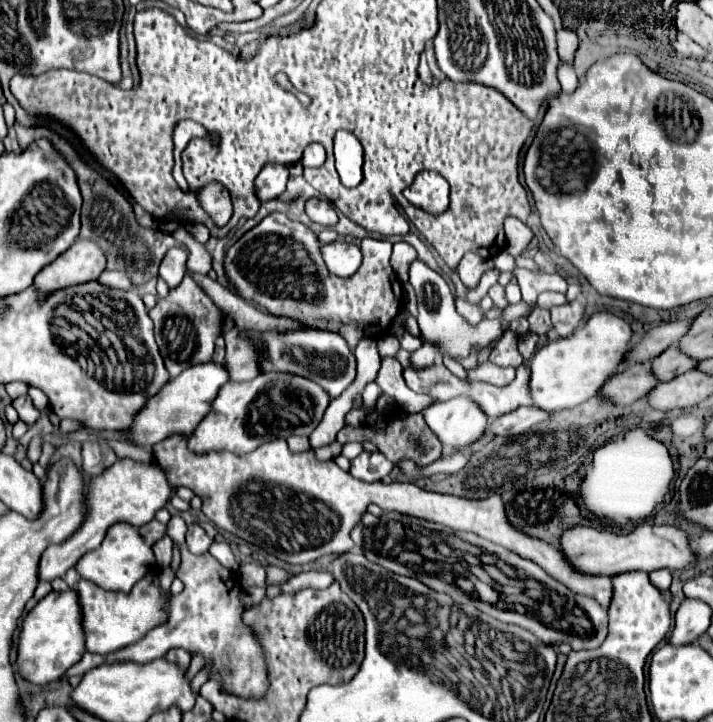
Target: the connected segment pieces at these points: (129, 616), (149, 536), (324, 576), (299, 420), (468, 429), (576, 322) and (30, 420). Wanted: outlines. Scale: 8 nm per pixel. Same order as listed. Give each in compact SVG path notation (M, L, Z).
M154 568L132 592L104 592L104 588L96 588L88 584L88 580L80 580L76 584L78 602L82 610L82 630L84 630L84 644L88 652L96 654L112 654L118 652L134 642L138 642L148 630L164 622L164 608L170 594L162 594L158 582L158 568Z
M152 520L152 522L148 522L148 524L144 524L144 526L140 528L140 534L144 536L144 540L146 540L148 544L154 544L156 540L160 540L160 538L166 536L166 524L162 524L162 522L158 522L158 520Z
M310 570L310 572L300 572L300 574L296 574L294 578L290 578L284 586L282 586L282 592L294 592L296 588L300 590L300 588L328 588L330 584L334 582L334 576L332 576L332 572L314 572L314 570Z
M262 374L250 382L228 382L220 388L212 408L196 430L186 438L190 452L216 452L228 450L236 454L248 454L276 438L288 438L292 434L308 436L322 420L328 408L330 396L312 380L292 374Z
M458 396L448 402L434 402L420 414L440 442L446 448L456 450L476 442L484 434L488 420L484 410L468 396Z
M574 300L562 306L550 308L550 314L552 314L552 324L556 334L564 338L564 336L570 336L580 326L584 318L584 306L578 300Z
M18 396L12 404L14 404L14 408L16 408L16 412L18 412L20 420L24 420L26 424L34 424L34 422L36 422L36 418L40 416L40 412L32 406L30 396Z

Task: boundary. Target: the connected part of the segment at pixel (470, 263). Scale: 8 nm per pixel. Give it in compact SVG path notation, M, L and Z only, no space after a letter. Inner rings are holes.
M478 254L464 256L464 286L476 288L480 276L489 269L494 268L493 260L484 260Z

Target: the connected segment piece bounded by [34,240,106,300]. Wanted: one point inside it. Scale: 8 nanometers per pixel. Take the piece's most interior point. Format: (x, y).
(83, 262)

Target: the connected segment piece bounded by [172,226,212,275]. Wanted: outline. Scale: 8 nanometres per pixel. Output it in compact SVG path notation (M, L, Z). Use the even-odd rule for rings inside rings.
M181 226L172 235L180 244L183 244L190 253L186 263L187 268L192 272L207 275L212 269L212 257L205 246L197 242L186 231L184 226Z

